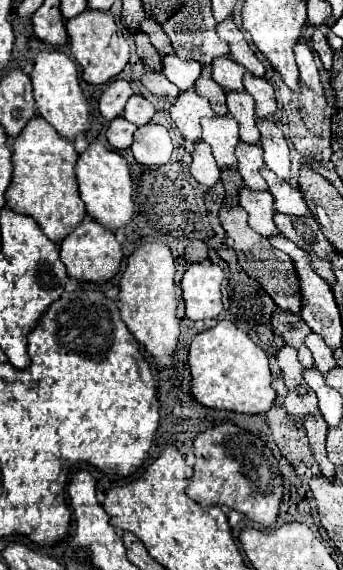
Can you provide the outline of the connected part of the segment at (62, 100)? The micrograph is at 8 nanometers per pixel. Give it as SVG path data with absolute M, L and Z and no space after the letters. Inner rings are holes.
M58 50L40 52L36 56L34 70L32 70L30 78L32 78L32 86L34 86L34 98L36 98L38 114L46 122L50 122L62 138L74 142L78 134L84 134L90 128L88 100L82 94L76 64L64 52L58 52Z

